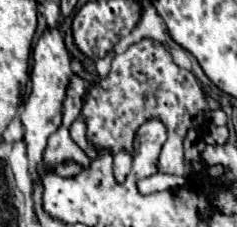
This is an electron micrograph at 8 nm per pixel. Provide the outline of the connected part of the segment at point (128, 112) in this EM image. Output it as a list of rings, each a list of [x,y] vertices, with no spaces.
[[[141,39],[139,43],[131,45],[125,53],[121,55],[115,55],[113,59],[113,67],[111,67],[111,73],[107,75],[107,79],[103,79],[101,83],[95,85],[95,89],[89,89],[89,93],[85,95],[85,105],[83,105],[83,111],[81,111],[81,117],[85,119],[87,123],[87,139],[91,143],[95,143],[97,147],[107,147],[111,149],[113,153],[121,151],[121,149],[131,149],[133,145],[133,139],[135,139],[135,131],[139,129],[139,125],[151,117],[157,117],[163,121],[163,125],[167,127],[167,141],[161,149],[161,153],[158,159],[158,171],[180,175],[183,177],[189,177],[192,175],[192,167],[189,167],[189,163],[185,163],[185,157],[183,157],[183,167],[180,166],[181,162],[176,161],[176,167],[171,167],[171,159],[180,159],[184,156],[183,137],[187,133],[187,129],[195,127],[199,129],[201,123],[203,123],[203,117],[207,113],[207,99],[195,79],[195,75],[187,69],[181,69],[179,65],[175,65],[171,53],[155,39]]]

